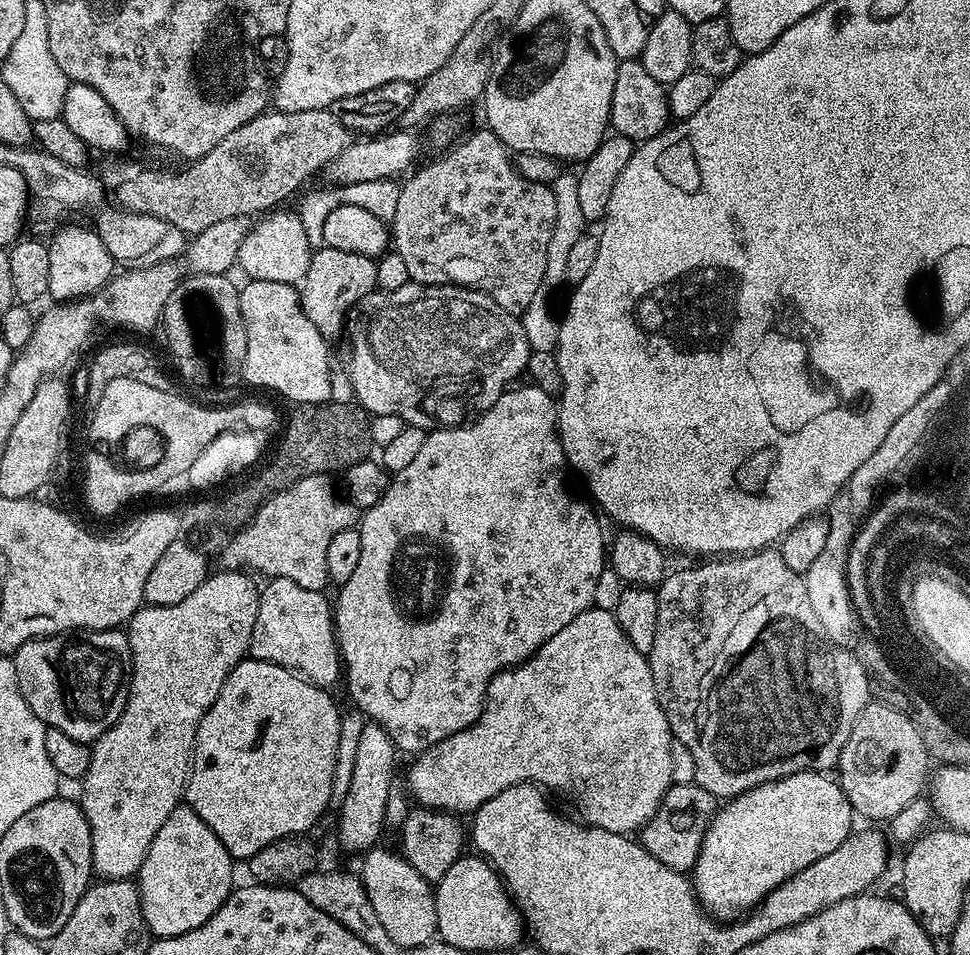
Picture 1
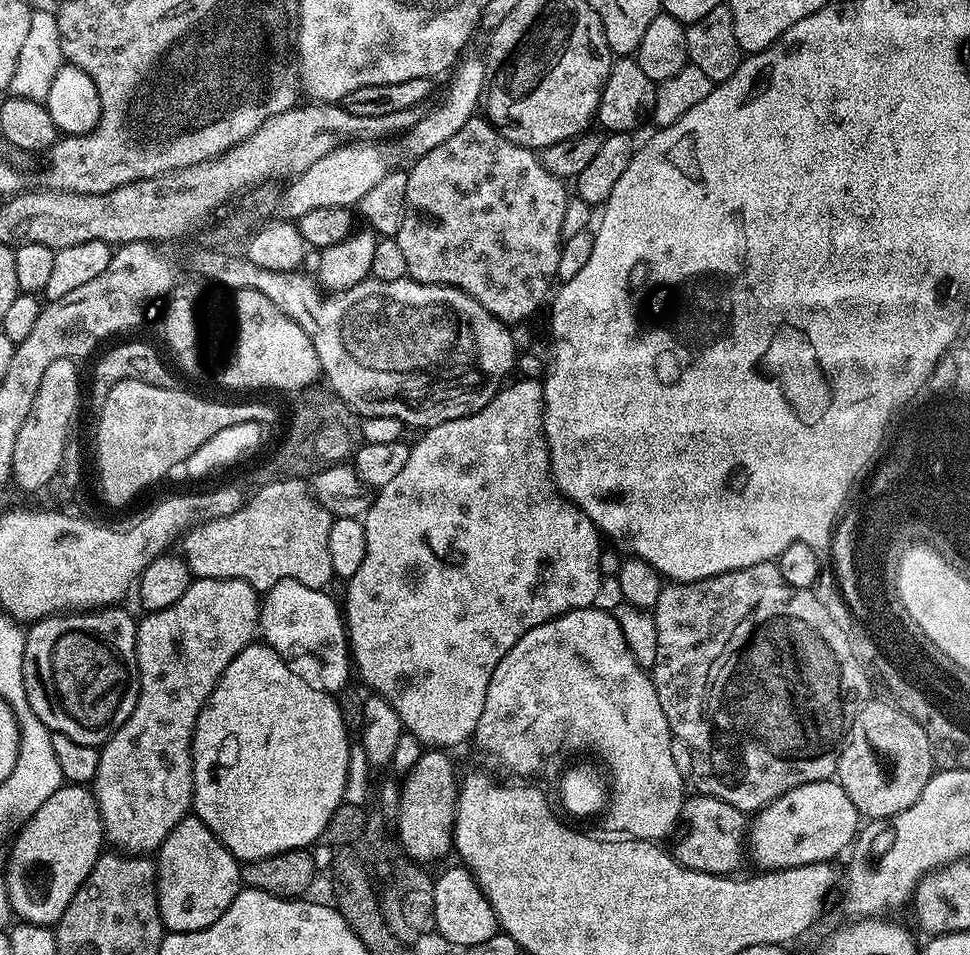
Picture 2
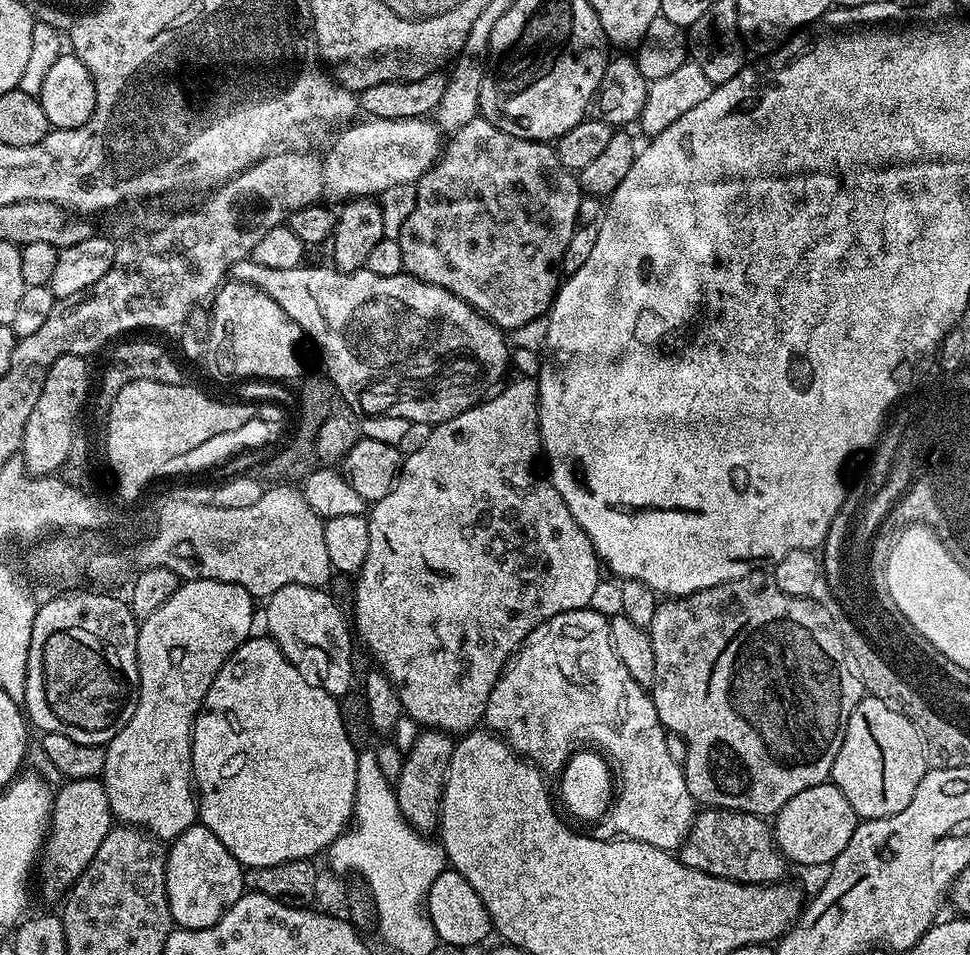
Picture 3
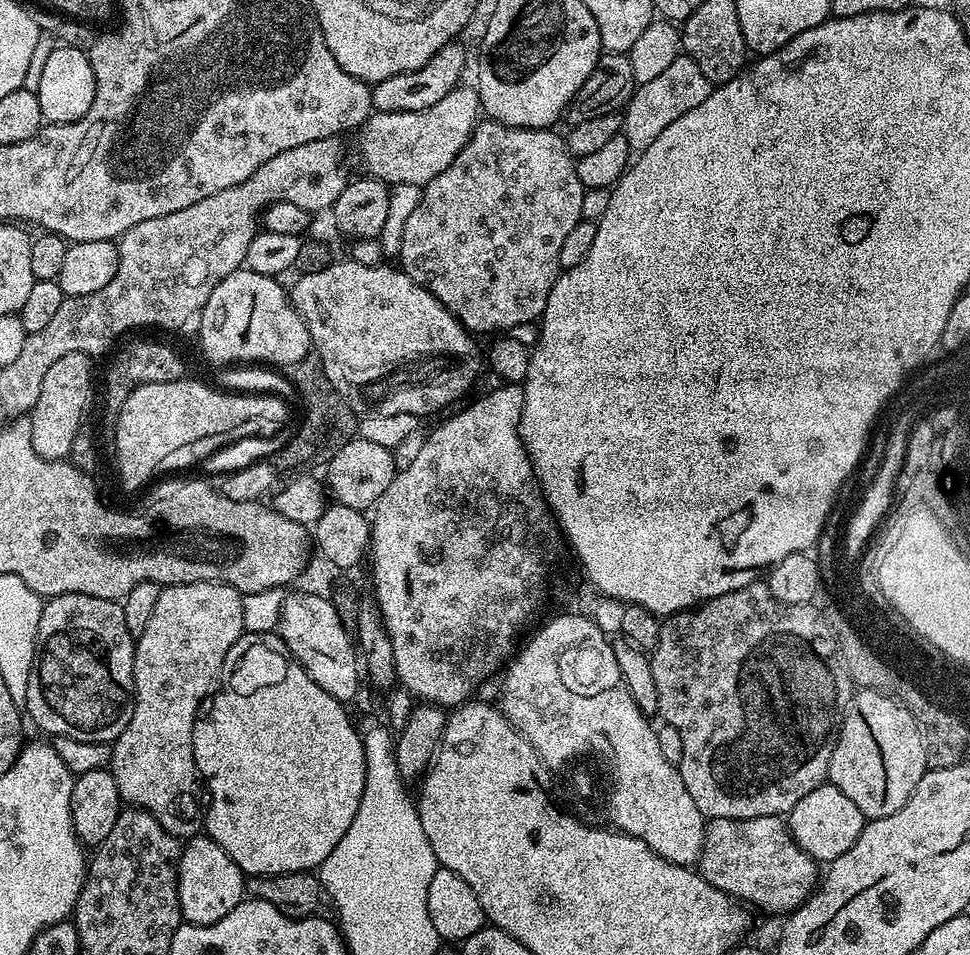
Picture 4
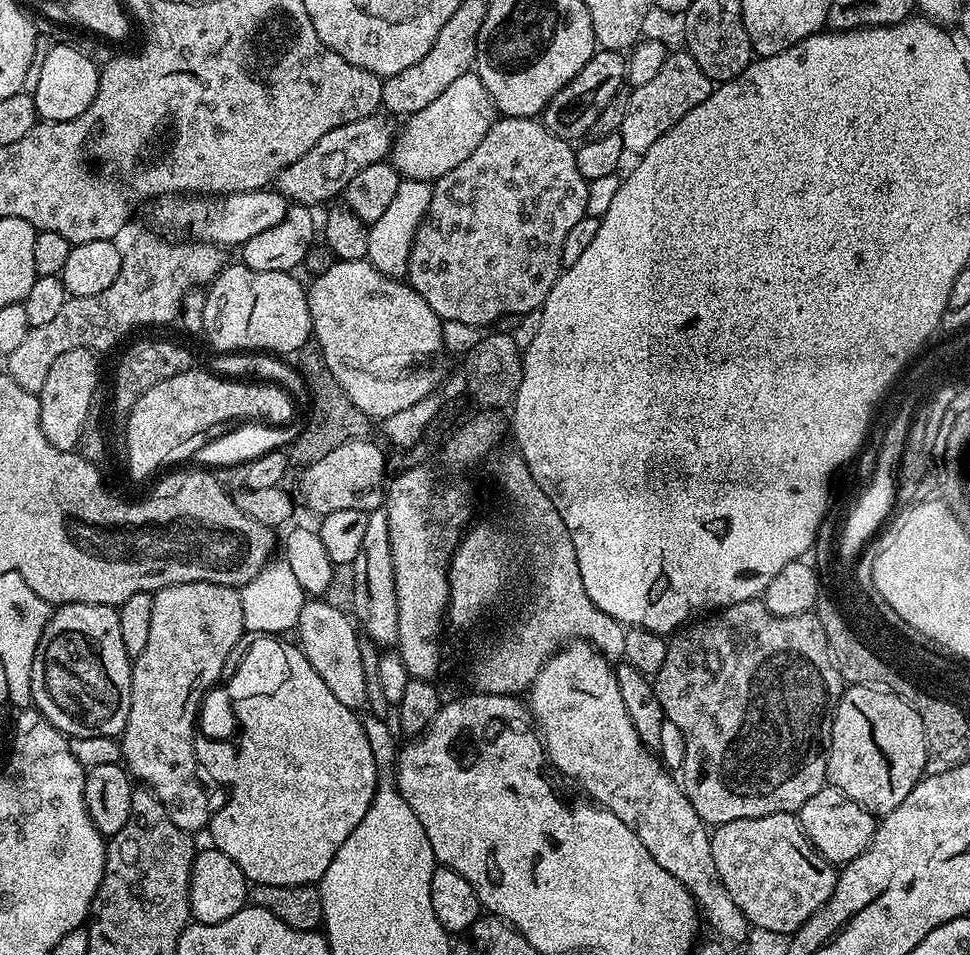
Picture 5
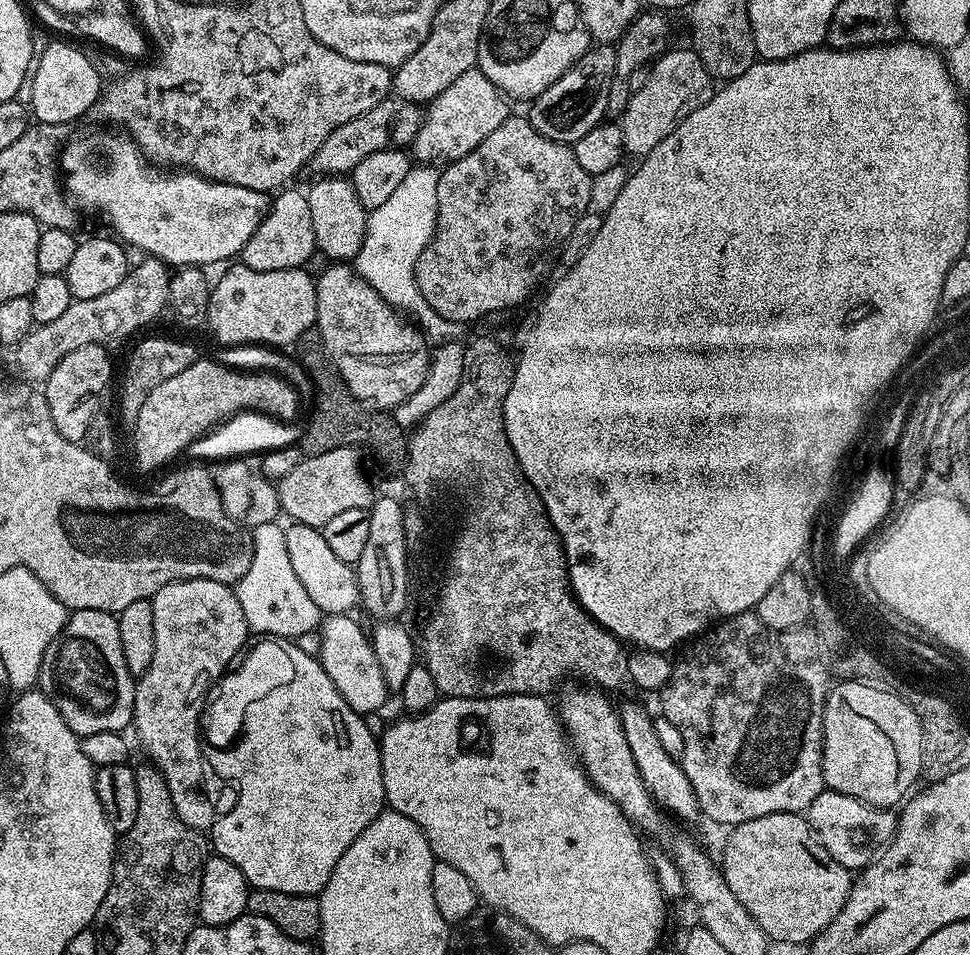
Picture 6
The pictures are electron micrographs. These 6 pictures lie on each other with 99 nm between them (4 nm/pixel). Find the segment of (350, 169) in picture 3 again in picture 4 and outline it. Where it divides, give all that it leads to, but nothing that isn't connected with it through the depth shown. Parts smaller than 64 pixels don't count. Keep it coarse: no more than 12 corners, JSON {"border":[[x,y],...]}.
{"border":[[475,87],[359,129],[367,175],[430,183],[482,116]]}

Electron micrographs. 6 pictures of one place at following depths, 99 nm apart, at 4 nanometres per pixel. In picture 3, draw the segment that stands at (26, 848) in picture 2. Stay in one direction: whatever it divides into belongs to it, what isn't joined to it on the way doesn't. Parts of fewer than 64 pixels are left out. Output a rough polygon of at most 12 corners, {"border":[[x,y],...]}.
{"border":[[103,779],[61,783],[38,876],[67,893],[114,826]]}

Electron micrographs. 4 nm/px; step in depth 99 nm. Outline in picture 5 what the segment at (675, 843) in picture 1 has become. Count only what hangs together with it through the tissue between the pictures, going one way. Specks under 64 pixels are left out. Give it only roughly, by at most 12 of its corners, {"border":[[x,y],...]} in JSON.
{"border":[[793,813],[711,833],[751,927],[794,934],[837,869]]}

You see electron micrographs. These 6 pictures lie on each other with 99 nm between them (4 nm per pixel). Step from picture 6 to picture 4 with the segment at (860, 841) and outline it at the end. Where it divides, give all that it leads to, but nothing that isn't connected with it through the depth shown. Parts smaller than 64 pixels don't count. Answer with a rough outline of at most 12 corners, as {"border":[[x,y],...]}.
{"border":[[830,782],[810,790],[786,823],[817,862],[854,846],[866,818]]}

